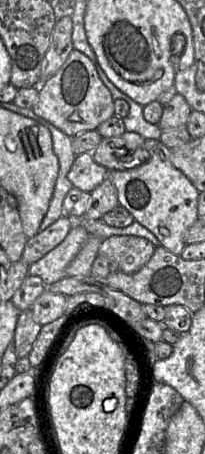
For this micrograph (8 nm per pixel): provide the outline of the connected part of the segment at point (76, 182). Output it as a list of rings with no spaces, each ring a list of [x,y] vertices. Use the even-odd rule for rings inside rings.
[[[82,153],[75,157],[67,177],[74,188],[91,193],[108,177],[108,172],[108,169],[94,161],[91,153]]]

